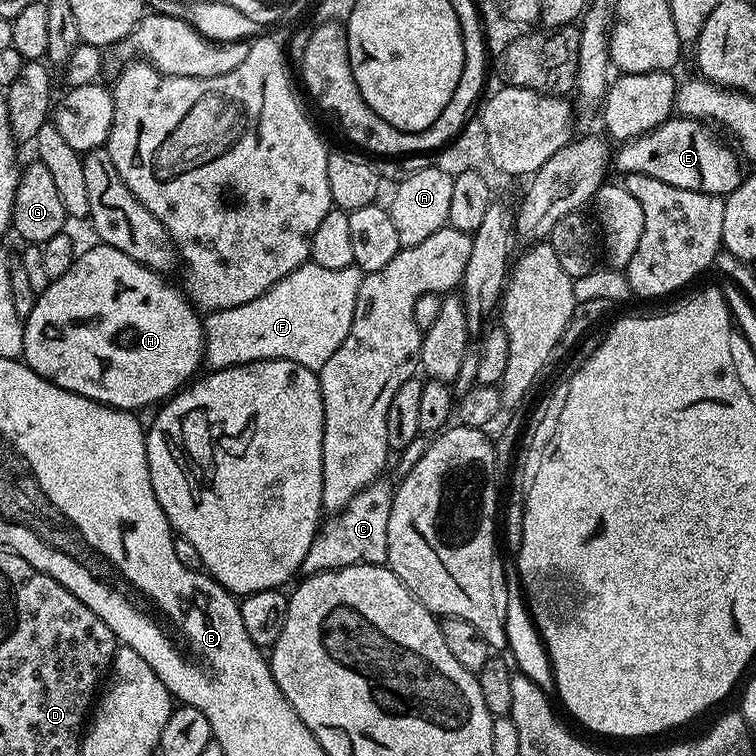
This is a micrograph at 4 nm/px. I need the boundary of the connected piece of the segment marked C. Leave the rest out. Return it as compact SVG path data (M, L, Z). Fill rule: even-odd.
M377 478L373 484L367 484L362 491L354 494L354 498L341 512L329 515L320 525L314 542L310 542L310 550L306 550L306 558L302 558L300 572L304 576L313 576L319 572L329 572L335 568L345 568L355 564L388 563L388 527L390 526L390 506L392 505L393 485L387 484L384 478Z

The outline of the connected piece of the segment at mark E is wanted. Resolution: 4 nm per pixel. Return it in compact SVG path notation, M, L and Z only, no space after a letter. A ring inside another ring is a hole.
M670 118L641 136L625 140L615 149L614 168L620 174L650 174L658 182L678 186L678 190L694 190L721 198L733 192L741 182L741 157L720 141L721 133L703 120Z

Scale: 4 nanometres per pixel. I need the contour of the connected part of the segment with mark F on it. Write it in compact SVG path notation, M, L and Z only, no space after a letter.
M311 262L298 266L286 278L282 278L266 294L226 310L207 313L204 322L204 364L209 369L233 368L259 360L293 360L298 366L319 370L330 362L330 354L342 346L346 334L350 334L350 322L354 318L354 306L358 298L358 286L362 279L359 268L326 270Z

